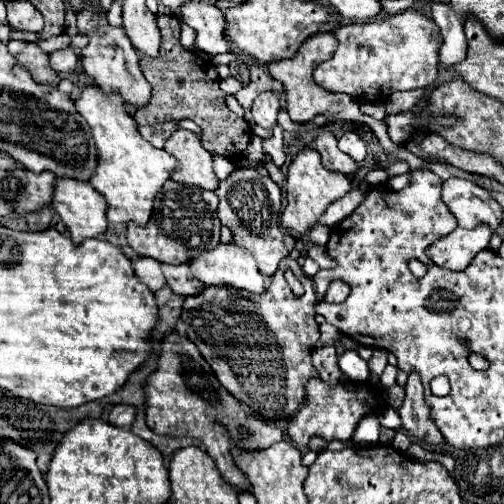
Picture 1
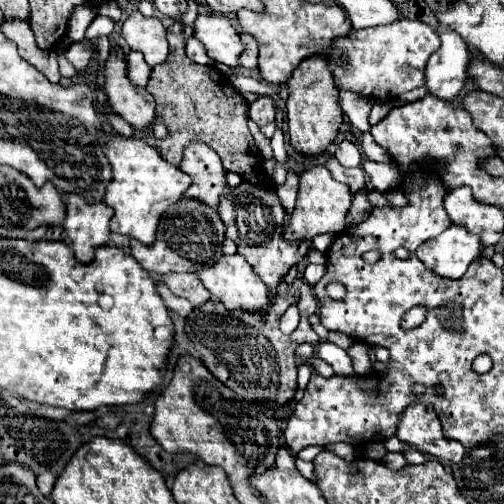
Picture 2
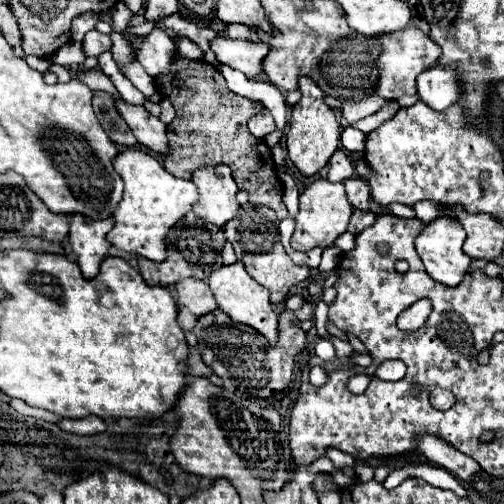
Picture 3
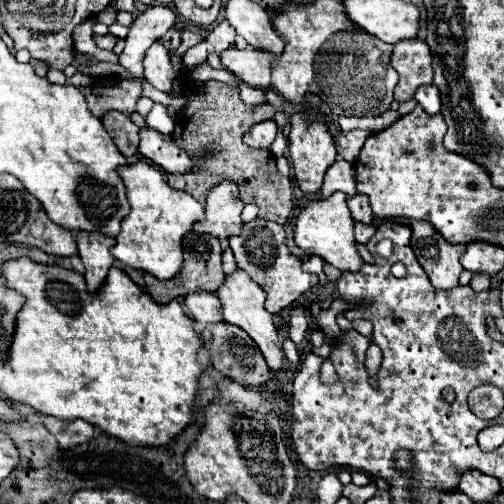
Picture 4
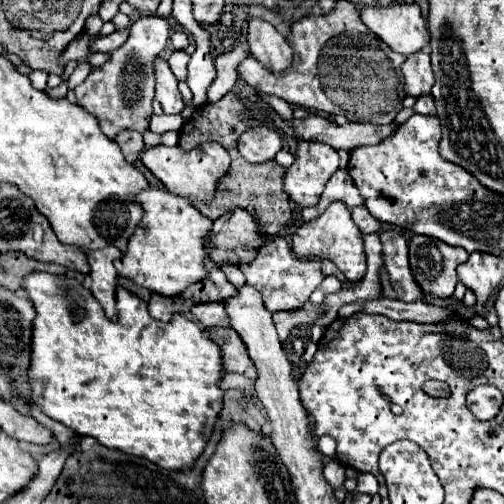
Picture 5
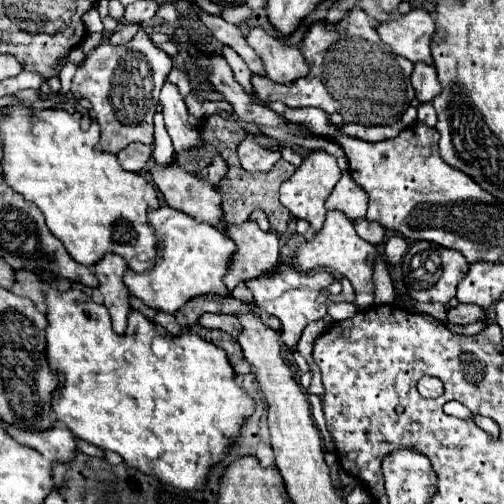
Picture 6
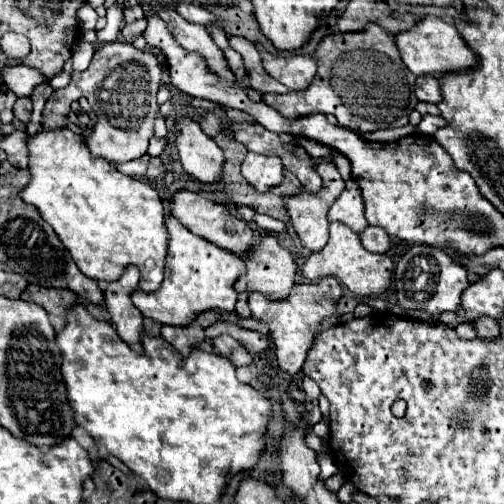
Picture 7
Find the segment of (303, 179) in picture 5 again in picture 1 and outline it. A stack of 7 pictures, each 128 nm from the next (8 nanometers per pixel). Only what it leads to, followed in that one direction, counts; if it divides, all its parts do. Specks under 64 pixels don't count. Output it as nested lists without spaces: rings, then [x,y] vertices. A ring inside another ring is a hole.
[[[334,34],[310,36],[310,38],[300,46],[300,52],[298,52],[292,60],[280,60],[278,64],[270,64],[270,66],[268,66],[270,76],[276,78],[278,82],[282,82],[282,86],[284,86],[284,92],[286,92],[286,110],[288,110],[292,122],[306,124],[306,122],[312,122],[316,116],[326,116],[328,122],[346,122],[352,125],[354,125],[354,122],[362,124],[362,121],[365,121],[366,125],[375,134],[387,153],[393,153],[403,148],[403,145],[394,144],[394,142],[390,140],[387,134],[386,124],[383,120],[378,121],[360,112],[360,106],[358,106],[358,102],[356,102],[352,96],[328,92],[328,90],[324,90],[322,86],[318,86],[318,84],[314,82],[314,78],[312,78],[314,68],[316,68],[320,62],[328,60],[328,58],[334,54],[334,50],[336,50],[336,38],[334,38]]]

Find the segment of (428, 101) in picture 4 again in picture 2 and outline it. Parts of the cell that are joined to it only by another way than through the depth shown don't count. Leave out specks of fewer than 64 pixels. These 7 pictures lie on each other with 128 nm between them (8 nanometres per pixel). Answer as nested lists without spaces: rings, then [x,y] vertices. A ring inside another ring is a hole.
[[[438,28],[438,34],[442,46],[432,54],[426,64],[426,88],[432,96],[440,100],[454,100],[468,80],[466,70],[470,62],[470,50],[464,40],[456,36],[456,32]]]

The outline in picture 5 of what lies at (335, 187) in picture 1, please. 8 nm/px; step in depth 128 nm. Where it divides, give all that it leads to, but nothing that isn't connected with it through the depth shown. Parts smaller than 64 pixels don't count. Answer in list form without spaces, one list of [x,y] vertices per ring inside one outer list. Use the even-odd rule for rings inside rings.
[[[332,202],[320,218],[302,224],[294,234],[292,250],[298,258],[316,256],[318,260],[332,260],[350,282],[360,282],[366,274],[366,252],[364,252],[362,234],[352,222],[350,210],[344,208],[344,204],[340,202]]]

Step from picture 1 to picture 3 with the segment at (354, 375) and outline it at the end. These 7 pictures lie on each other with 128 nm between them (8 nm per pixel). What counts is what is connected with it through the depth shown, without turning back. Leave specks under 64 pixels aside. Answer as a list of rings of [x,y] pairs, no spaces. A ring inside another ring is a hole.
[[[318,340],[318,342],[316,342],[316,356],[320,356],[324,362],[334,360],[334,358],[336,358],[336,352],[334,352],[332,342],[328,342],[328,340]]]

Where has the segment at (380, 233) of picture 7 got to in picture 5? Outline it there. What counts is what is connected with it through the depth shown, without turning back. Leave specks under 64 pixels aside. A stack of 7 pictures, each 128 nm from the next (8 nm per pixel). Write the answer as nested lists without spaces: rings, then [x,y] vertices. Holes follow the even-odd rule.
[[[364,206],[352,210],[352,220],[356,222],[356,226],[360,228],[362,234],[372,234],[372,232],[380,230],[380,222]]]

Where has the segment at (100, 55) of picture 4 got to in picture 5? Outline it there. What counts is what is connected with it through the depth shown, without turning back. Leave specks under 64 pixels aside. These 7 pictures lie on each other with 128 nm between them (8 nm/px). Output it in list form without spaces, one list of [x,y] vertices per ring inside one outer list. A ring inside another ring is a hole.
[[[84,32],[84,34],[80,34],[76,40],[72,40],[72,42],[66,46],[66,50],[60,54],[62,66],[66,66],[70,60],[84,62],[84,60],[88,58],[88,54],[90,54],[90,50],[88,50],[88,38],[90,38],[90,36]]]

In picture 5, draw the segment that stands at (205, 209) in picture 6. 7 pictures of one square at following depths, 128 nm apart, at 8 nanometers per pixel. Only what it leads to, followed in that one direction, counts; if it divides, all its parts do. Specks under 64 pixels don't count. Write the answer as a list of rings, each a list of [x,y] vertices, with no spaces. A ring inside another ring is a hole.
[[[206,142],[200,148],[184,152],[180,146],[152,146],[142,152],[144,166],[168,188],[168,192],[186,198],[190,204],[208,204],[218,188],[218,182],[228,174],[230,156],[218,142]]]

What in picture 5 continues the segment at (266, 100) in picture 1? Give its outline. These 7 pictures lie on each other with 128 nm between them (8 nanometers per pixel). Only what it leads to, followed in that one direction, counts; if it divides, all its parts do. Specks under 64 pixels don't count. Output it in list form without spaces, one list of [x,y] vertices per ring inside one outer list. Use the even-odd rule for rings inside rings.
[[[250,126],[238,140],[238,152],[252,164],[274,160],[282,150],[282,138],[274,128]]]

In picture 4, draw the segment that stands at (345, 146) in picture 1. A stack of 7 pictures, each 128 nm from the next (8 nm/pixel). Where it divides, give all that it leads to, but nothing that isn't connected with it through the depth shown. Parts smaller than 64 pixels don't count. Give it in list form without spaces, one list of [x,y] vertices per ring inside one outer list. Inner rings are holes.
[[[336,160],[328,168],[318,198],[324,200],[324,198],[332,196],[334,192],[344,192],[346,196],[356,194],[356,178],[354,178],[354,172],[352,172],[352,164],[346,162],[346,160]]]

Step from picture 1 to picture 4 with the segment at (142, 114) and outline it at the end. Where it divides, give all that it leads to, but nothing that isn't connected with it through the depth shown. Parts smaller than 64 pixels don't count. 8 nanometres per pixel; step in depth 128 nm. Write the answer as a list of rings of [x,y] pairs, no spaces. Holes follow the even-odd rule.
[[[206,82],[202,86],[186,88],[184,92],[190,100],[188,106],[182,108],[174,118],[174,132],[172,140],[184,148],[186,152],[200,152],[200,148],[212,144],[220,146],[222,150],[212,156],[212,160],[200,160],[200,168],[196,172],[190,172],[188,176],[168,176],[168,184],[176,190],[182,190],[196,198],[200,204],[206,204],[206,194],[214,186],[220,184],[220,180],[232,180],[240,188],[240,198],[244,202],[254,202],[260,212],[258,216],[264,220],[272,220],[278,224],[286,224],[292,216],[292,180],[282,176],[276,168],[276,160],[270,158],[270,152],[248,148],[242,142],[242,136],[252,128],[252,124],[258,124],[262,120],[268,120],[274,116],[274,106],[246,106],[240,100],[240,92],[236,86],[228,86],[222,82]],[[196,90],[204,90],[204,94],[196,94]]]

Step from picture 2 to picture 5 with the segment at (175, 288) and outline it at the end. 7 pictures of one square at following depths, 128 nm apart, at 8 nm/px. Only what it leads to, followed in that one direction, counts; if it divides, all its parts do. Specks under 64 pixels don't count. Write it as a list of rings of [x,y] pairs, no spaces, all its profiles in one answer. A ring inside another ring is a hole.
[[[196,304],[196,308],[192,308],[194,318],[206,326],[230,326],[230,318],[224,310],[224,304]]]

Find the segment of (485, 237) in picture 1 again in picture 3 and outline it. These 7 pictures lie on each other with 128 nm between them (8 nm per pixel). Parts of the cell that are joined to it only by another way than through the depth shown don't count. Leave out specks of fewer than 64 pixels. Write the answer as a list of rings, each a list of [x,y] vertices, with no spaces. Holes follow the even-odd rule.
[[[436,218],[436,220],[432,220],[424,226],[424,230],[418,234],[414,244],[416,244],[416,252],[422,258],[426,272],[430,274],[432,280],[436,280],[444,286],[456,286],[456,284],[462,282],[464,272],[470,266],[468,256],[464,256],[464,252],[462,252],[464,240],[466,240],[466,232],[464,232],[464,228],[460,228],[458,220]]]

